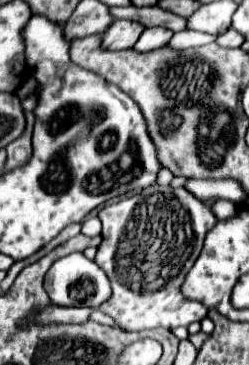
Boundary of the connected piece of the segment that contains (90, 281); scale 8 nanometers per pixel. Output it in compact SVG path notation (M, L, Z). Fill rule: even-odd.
M73 252L73 254L57 260L45 276L45 288L47 288L51 302L59 304L59 306L97 308L99 304L103 304L103 300L107 300L107 296L111 296L111 286L109 286L107 276L103 274L103 270L93 260L87 260L81 252Z

